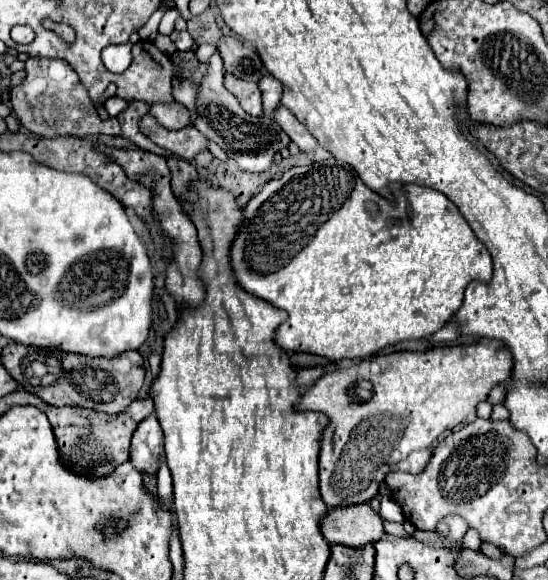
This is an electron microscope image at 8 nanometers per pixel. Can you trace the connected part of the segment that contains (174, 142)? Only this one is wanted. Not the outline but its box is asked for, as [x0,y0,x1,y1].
[139,113,207,161]

